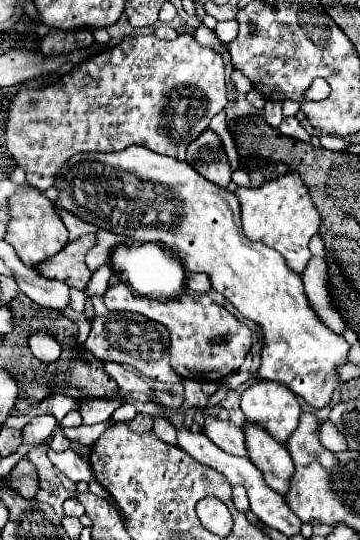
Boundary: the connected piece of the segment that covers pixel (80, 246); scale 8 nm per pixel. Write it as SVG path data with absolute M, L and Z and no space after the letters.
M83 235L77 241L67 243L55 257L49 257L47 261L41 261L33 269L47 277L67 283L73 289L83 291L89 283L89 269L85 265L85 253L95 245L95 235Z

